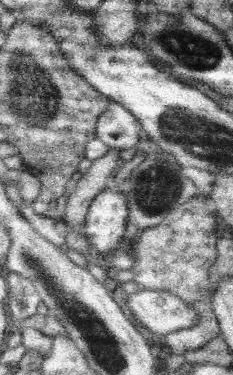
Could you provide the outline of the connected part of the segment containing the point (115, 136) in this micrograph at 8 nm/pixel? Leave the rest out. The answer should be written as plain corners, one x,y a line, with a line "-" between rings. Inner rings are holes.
111,101
98,116
95,138
110,148
128,150
136,146
139,141
136,120
125,107

